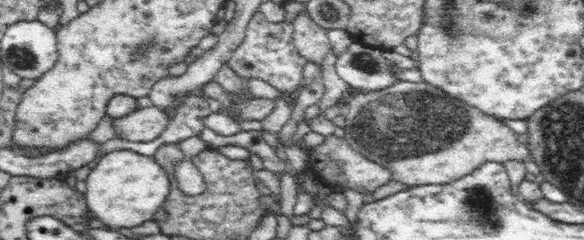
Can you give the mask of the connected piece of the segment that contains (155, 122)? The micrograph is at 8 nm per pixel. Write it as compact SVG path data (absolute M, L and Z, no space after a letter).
M154 105L134 110L124 117L113 121L114 128L117 128L118 137L128 141L138 141L138 143L148 143L154 141L166 127L162 123L169 124L170 113Z

